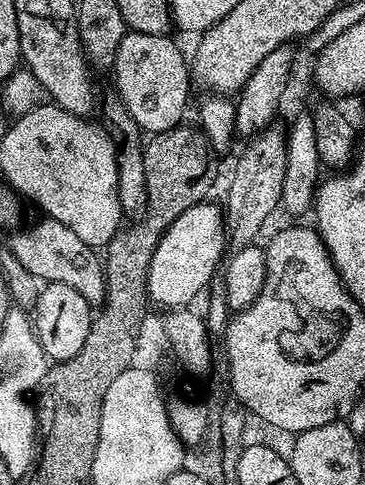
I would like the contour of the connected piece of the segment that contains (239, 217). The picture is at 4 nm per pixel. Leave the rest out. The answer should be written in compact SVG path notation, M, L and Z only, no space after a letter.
M271 124L268 125L266 128L259 131L258 134L254 135L250 139L251 142L248 144L247 147L244 148L243 151L239 154L239 159L235 162L235 171L231 174L231 183L227 186L227 206L225 205L225 238L228 243L232 242L232 247L238 248L240 246L249 246L252 245L256 241L255 238L259 234L259 229L262 228L263 225L267 222L267 217L270 216L271 213L274 212L274 210L278 211L280 209L279 201L281 200L281 184L283 181L285 181L285 156L287 155L287 135L284 133L284 131L281 129L278 130L278 125Z

